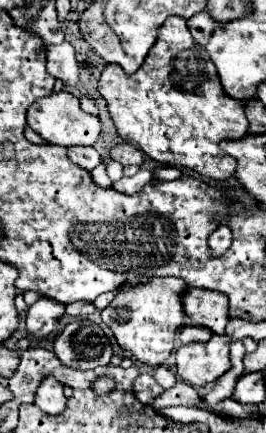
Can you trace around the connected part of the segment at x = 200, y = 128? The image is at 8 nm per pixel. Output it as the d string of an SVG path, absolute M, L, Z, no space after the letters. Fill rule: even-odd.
M170 17L160 27L160 35L152 51L148 53L146 61L134 75L126 77L126 73L118 65L108 65L98 81L98 91L108 103L108 111L118 129L118 135L128 143L138 145L154 161L170 167L190 169L214 181L226 181L234 175L236 167L234 159L222 153L218 145L224 139L242 139L248 133L248 119L244 115L244 105L224 93L214 63L210 61L206 49L198 45L190 35L186 19Z

